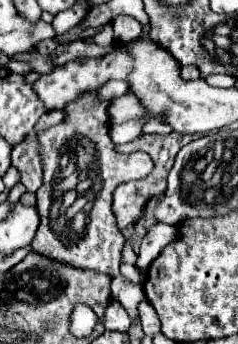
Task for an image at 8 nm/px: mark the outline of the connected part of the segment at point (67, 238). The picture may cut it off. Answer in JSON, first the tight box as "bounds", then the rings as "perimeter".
{"bounds":[32,91,152,277],"perimeter":[[[86,91],[86,93],[88,95],[80,95],[74,103],[68,103],[64,107],[66,119],[62,123],[38,133],[38,141],[42,145],[42,159],[44,159],[44,183],[36,191],[40,227],[32,241],[32,249],[50,259],[68,263],[72,267],[94,269],[110,277],[116,277],[120,273],[118,271],[120,253],[126,239],[120,233],[112,211],[114,187],[132,179],[144,179],[152,171],[152,159],[148,153],[142,151],[128,155],[118,153],[116,145],[110,139],[108,101],[100,101],[98,91]]]}

